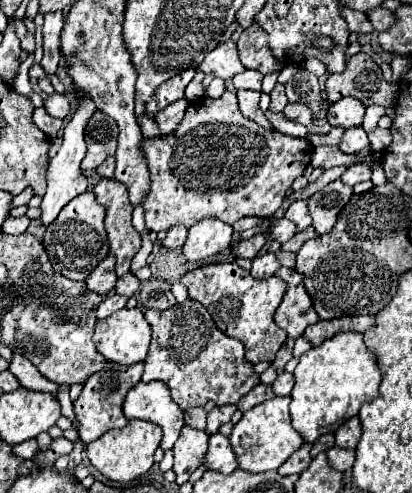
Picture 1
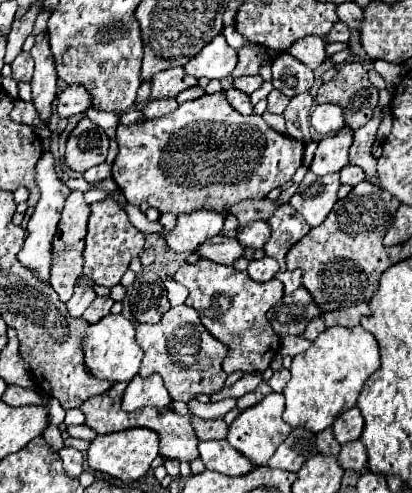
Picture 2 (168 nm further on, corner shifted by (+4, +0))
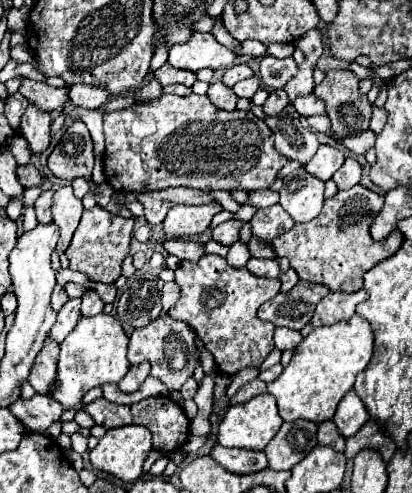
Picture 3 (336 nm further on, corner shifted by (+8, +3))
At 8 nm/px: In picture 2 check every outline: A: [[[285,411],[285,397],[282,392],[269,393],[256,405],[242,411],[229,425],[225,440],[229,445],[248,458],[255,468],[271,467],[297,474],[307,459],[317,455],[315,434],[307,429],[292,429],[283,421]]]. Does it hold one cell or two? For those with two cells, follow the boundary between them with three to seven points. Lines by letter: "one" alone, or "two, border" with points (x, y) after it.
A: two, border (292, 429), (268, 459), (268, 465)

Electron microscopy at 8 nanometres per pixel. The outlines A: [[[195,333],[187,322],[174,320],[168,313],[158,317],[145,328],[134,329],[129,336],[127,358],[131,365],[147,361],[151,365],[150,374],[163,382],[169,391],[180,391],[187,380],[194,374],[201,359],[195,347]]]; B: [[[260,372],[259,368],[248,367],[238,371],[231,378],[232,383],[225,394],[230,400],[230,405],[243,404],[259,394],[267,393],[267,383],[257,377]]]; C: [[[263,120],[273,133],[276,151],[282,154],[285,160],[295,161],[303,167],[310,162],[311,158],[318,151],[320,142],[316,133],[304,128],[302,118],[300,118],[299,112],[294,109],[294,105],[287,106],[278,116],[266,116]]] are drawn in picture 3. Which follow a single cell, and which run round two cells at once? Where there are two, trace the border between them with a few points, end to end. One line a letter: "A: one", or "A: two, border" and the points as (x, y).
A: one
B: two, border (257, 377), (248, 381), (229, 398)
C: one

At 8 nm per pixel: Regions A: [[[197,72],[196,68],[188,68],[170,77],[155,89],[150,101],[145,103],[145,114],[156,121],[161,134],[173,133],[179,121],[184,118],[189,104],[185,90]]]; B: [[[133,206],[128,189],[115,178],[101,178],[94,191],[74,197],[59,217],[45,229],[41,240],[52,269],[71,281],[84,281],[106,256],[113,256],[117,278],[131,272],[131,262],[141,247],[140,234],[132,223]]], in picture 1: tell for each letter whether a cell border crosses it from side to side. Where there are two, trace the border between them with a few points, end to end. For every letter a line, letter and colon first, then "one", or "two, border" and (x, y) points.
A: two, border (184, 98), (182, 97), (167, 104), (152, 117)
B: two, border (93, 192), (95, 201), (104, 210), (103, 228), (109, 255)

